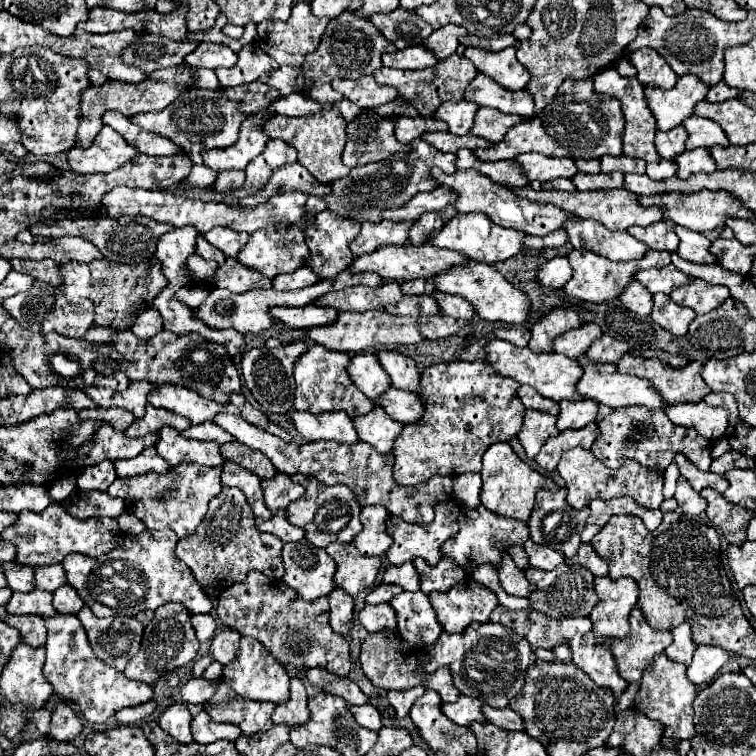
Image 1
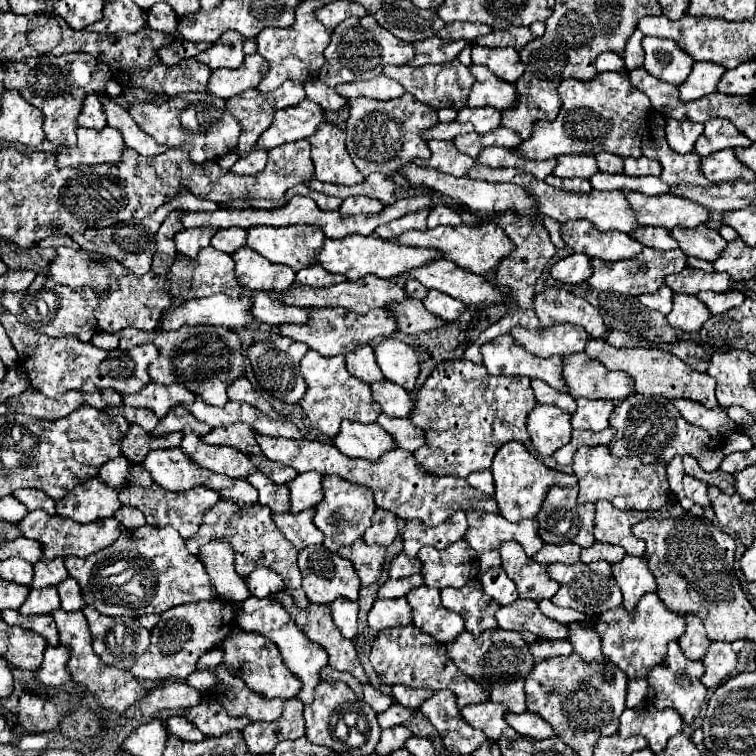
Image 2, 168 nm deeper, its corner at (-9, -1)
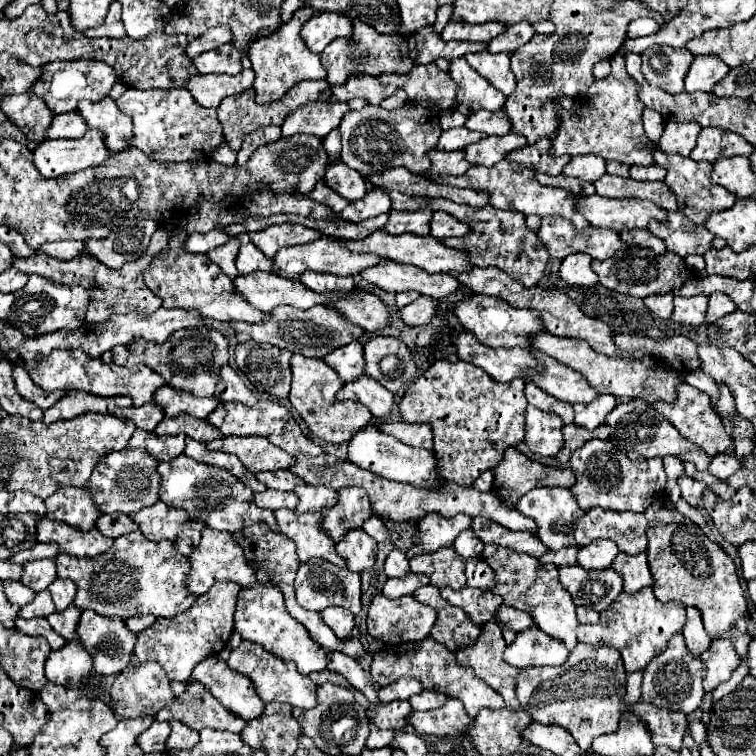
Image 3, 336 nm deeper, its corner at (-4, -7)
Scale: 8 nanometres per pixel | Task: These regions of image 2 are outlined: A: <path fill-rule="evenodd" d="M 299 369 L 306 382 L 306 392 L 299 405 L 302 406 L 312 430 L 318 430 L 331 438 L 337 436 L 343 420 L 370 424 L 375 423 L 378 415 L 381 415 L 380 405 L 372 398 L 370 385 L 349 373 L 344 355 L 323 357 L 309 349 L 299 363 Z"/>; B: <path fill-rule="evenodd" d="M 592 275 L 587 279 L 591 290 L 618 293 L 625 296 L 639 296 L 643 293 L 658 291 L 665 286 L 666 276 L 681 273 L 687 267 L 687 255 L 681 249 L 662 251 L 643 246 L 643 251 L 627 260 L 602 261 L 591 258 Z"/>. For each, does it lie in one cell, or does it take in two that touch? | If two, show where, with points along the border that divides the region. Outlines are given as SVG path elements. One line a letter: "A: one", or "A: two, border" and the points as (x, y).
A: one
B: one

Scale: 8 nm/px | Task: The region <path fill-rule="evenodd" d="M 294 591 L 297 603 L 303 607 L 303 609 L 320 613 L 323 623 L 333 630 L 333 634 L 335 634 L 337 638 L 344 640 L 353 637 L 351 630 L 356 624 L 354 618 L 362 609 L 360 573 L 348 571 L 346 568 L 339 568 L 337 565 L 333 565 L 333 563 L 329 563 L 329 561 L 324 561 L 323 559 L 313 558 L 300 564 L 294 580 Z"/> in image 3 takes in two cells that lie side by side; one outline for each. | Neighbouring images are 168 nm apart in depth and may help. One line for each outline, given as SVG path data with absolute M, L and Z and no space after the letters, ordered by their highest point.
M313 558L300 564L294 580L294 591L297 603L312 612L320 613L329 607L339 606L349 609L356 617L362 609L360 573L339 568L323 559Z
M339 606L329 607L320 611L320 617L323 619L323 623L333 630L333 634L337 638L344 640L353 637L351 630L354 628L356 621L349 609Z

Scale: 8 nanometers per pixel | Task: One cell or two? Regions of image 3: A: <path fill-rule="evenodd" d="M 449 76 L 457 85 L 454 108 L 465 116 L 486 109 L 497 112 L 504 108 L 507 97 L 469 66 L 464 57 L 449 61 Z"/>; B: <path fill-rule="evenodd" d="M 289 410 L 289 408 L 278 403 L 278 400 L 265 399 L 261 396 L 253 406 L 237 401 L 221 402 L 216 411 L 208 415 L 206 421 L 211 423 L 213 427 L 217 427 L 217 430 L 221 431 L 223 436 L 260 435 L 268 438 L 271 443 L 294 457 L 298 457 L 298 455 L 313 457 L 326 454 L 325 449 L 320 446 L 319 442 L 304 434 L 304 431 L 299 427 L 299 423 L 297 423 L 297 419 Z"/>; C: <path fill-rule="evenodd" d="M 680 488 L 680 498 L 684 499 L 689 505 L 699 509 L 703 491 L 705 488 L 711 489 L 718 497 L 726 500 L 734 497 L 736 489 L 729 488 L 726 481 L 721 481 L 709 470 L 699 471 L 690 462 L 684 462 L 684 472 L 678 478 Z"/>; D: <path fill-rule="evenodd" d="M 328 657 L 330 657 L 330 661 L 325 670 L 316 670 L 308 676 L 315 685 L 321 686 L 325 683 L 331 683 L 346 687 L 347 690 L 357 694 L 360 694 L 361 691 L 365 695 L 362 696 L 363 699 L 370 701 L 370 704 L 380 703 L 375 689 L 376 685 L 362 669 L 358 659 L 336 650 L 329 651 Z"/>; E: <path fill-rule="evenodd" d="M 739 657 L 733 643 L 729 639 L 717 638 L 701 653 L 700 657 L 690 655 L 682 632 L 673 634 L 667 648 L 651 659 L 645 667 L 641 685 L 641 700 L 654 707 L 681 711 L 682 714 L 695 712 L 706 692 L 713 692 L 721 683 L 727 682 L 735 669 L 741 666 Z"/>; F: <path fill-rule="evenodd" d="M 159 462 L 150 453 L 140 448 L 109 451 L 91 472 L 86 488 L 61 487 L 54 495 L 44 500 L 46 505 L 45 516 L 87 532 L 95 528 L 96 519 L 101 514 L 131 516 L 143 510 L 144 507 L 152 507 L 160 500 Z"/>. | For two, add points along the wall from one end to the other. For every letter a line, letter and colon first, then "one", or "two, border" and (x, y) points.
A: one
B: one
C: two, border (683, 472), (696, 480), (701, 480), (707, 487)
D: two, border (326, 669), (339, 673), (356, 692)
E: two, border (700, 657), (705, 667), (705, 673), (701, 681), (702, 689), (705, 692)
F: two, border (85, 489), (91, 496), (96, 508), (102, 513)

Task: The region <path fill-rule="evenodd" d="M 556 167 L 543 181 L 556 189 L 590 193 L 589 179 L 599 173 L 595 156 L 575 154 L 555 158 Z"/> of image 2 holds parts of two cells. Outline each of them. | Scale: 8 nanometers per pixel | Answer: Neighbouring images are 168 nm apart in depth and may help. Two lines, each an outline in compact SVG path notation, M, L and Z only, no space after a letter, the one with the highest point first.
M575 154L574 156L559 156L555 158L556 167L552 175L558 178L582 178L589 180L599 173L595 156Z
M548 175L543 181L546 184L551 185L551 187L556 187L556 189L575 191L577 193L590 193L592 191L592 186L590 186L589 180L582 178L558 178L555 175Z

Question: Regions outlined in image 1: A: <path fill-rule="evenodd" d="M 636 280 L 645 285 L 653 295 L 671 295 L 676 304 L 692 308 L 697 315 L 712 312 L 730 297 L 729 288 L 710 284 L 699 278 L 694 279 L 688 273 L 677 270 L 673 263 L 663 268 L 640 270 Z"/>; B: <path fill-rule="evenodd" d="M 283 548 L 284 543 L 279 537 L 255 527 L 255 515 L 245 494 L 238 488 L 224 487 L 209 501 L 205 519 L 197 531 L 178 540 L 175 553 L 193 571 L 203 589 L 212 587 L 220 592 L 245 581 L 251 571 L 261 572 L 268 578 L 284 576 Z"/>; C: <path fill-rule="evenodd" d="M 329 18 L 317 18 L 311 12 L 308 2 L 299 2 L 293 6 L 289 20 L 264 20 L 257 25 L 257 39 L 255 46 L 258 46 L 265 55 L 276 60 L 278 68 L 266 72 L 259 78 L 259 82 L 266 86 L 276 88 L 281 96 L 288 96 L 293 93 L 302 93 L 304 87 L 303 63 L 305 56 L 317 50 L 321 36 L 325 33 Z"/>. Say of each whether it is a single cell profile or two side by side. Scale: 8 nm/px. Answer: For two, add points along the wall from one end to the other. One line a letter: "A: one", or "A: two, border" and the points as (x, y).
A: two, border (693, 278), (689, 284), (676, 287), (670, 294)
B: one
C: one

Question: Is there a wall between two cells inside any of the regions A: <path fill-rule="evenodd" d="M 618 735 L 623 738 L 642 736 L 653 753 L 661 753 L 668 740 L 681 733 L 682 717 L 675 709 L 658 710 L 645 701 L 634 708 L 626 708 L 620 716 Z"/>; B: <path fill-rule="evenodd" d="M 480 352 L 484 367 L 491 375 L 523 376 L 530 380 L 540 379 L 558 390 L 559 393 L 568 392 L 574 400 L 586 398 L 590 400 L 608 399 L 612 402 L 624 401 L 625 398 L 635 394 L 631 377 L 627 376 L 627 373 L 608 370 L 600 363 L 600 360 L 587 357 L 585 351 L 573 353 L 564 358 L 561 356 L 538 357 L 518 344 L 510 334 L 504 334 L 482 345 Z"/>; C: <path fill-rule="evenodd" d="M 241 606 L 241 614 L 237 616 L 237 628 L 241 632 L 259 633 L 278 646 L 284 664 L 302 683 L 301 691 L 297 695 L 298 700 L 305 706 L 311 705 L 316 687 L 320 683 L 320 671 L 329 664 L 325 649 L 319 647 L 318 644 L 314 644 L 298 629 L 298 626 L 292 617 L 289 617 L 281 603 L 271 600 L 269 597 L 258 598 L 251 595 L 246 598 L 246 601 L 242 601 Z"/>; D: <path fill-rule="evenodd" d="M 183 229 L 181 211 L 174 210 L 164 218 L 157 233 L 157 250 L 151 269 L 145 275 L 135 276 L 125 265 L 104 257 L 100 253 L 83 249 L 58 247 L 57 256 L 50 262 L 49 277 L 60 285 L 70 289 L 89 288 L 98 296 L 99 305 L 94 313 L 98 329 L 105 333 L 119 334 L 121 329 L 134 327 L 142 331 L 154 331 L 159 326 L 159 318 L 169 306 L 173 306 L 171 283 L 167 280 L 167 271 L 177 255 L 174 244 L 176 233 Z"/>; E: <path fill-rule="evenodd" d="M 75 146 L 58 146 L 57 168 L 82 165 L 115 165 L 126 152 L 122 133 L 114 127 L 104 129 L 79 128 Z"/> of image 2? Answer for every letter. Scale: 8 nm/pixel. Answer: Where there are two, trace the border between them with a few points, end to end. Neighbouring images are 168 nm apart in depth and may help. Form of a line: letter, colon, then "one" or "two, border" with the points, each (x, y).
A: one
B: two, border (563, 358), (562, 378), (565, 381), (567, 391)
C: one
D: one
E: one

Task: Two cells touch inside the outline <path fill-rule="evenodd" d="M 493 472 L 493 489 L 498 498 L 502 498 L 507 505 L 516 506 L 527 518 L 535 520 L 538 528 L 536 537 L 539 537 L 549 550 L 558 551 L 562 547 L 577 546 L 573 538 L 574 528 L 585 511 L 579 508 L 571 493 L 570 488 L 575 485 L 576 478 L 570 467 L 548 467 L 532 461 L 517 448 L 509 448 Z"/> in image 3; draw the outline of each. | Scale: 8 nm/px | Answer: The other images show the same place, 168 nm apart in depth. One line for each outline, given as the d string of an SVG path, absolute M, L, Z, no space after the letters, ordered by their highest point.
M517 448L507 449L493 472L494 492L510 506L516 506L522 495L537 487L571 488L576 482L570 467L548 467L538 461L532 461Z
M537 487L528 491L526 495L522 495L517 501L516 507L521 514L535 520L538 528L536 537L539 537L541 542L549 547L549 550L558 551L562 547L577 546L575 538L573 538L574 528L585 511L579 508L570 488Z

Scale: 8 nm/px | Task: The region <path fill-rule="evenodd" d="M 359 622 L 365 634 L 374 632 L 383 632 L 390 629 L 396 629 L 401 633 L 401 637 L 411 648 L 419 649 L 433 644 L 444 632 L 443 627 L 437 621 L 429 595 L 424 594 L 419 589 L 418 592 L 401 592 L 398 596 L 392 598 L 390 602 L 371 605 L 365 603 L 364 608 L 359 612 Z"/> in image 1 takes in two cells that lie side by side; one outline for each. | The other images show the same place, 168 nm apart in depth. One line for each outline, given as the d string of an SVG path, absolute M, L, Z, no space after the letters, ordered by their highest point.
M401 592L390 601L397 617L397 629L411 648L419 649L433 644L444 632L437 621L429 595L418 592Z
M390 602L375 605L365 603L358 615L358 621L365 634L397 629L395 609L392 608Z

